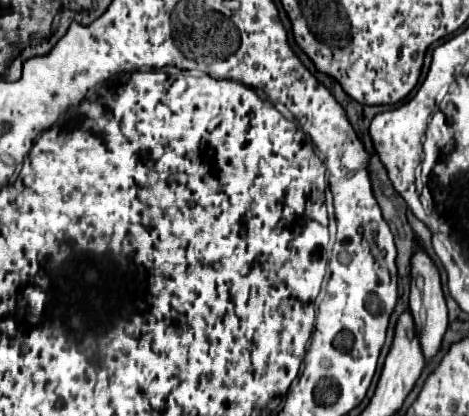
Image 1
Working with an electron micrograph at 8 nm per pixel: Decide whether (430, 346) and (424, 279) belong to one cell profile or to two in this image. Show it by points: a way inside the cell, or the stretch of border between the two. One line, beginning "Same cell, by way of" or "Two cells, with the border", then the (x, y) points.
Same cell, by way of (435, 310)

